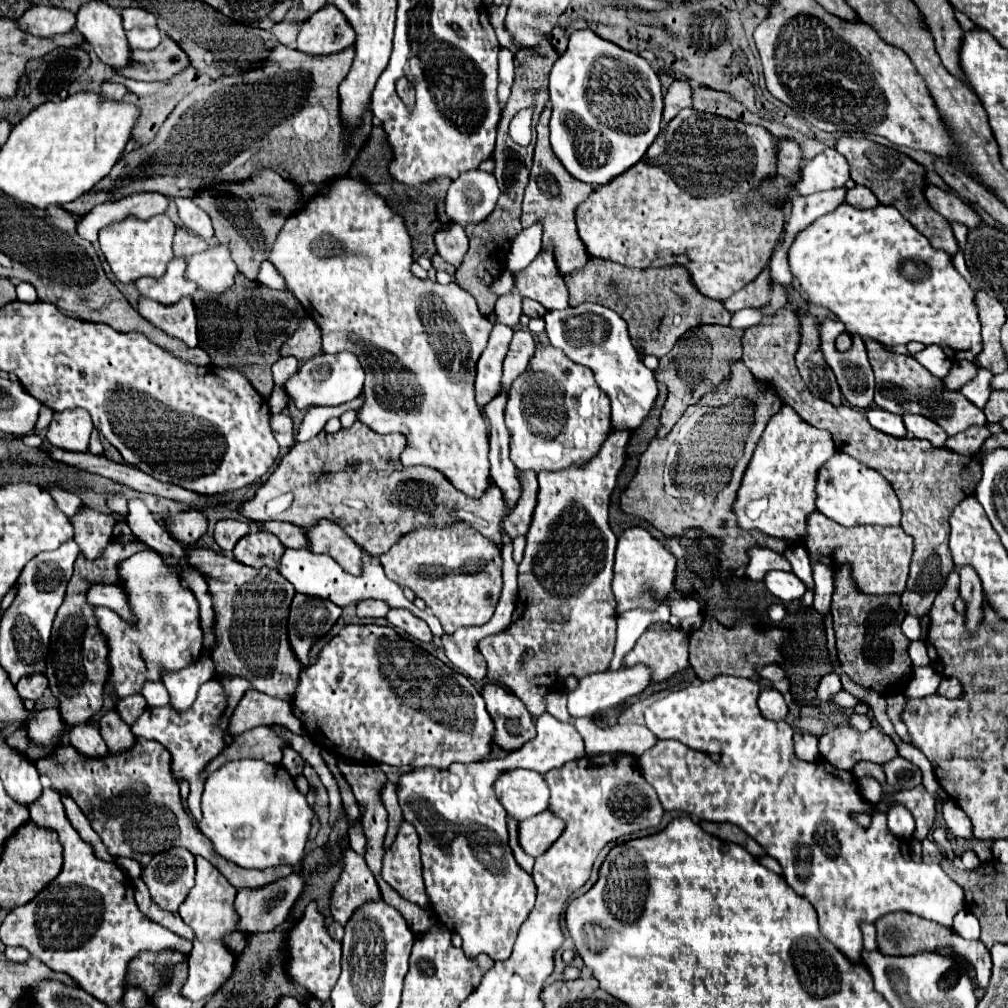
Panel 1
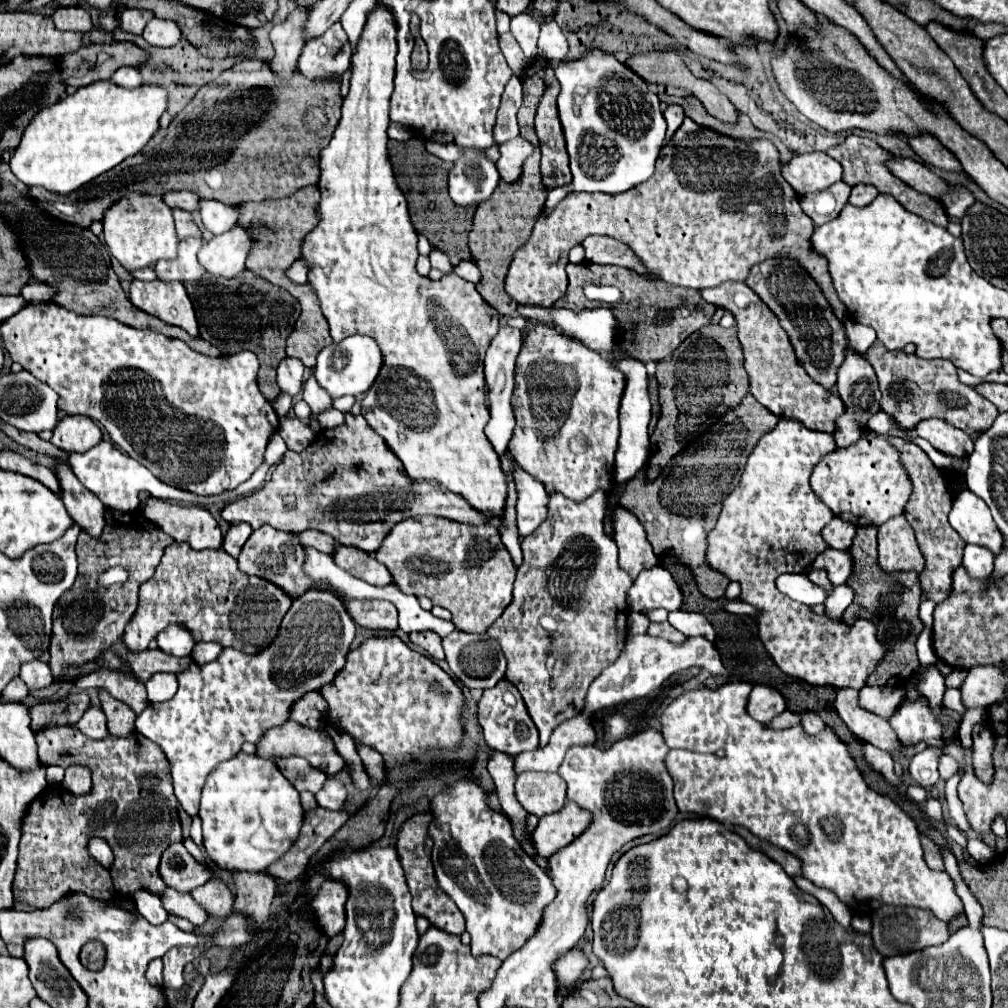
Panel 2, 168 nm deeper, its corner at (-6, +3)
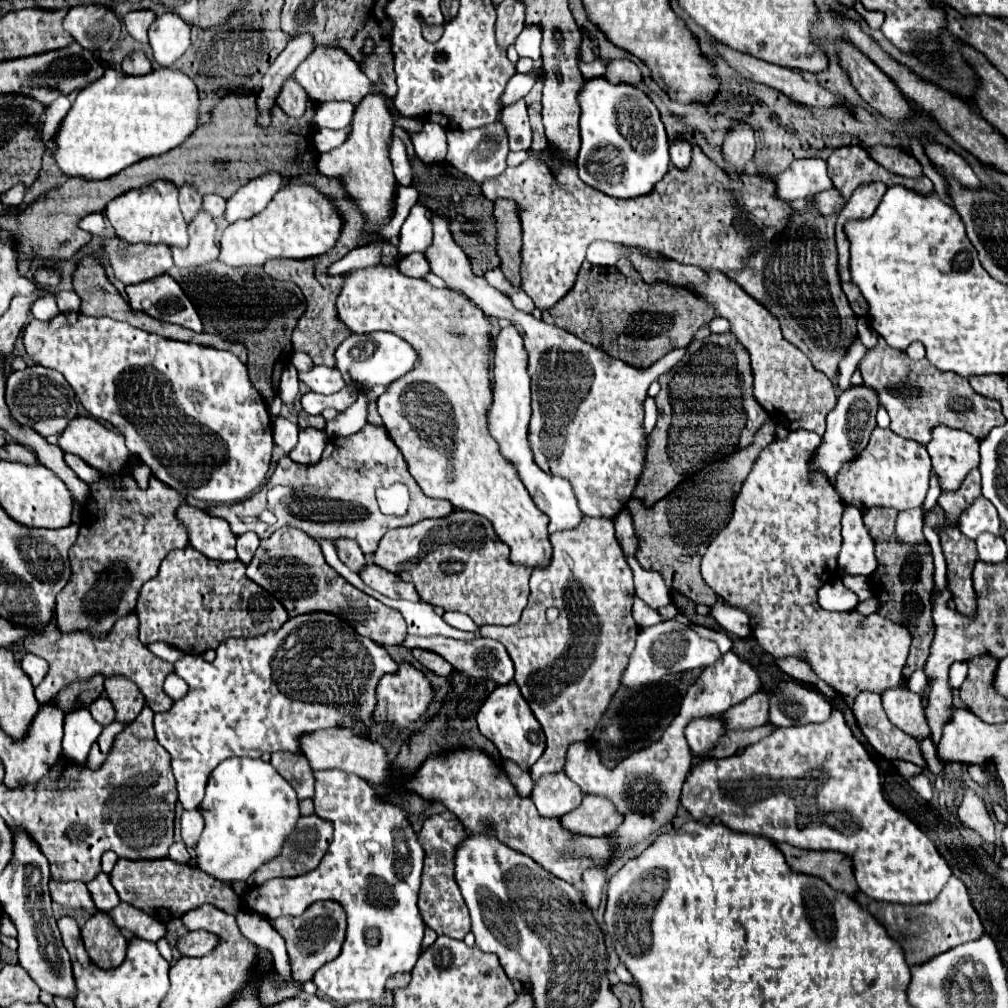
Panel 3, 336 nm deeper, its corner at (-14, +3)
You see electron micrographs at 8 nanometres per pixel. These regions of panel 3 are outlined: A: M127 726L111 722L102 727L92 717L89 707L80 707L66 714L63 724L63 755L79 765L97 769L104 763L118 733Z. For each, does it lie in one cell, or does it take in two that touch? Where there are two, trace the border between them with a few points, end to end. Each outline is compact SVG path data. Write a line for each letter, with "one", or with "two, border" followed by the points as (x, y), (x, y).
A: two, border (103, 727), (89, 749), (84, 763)

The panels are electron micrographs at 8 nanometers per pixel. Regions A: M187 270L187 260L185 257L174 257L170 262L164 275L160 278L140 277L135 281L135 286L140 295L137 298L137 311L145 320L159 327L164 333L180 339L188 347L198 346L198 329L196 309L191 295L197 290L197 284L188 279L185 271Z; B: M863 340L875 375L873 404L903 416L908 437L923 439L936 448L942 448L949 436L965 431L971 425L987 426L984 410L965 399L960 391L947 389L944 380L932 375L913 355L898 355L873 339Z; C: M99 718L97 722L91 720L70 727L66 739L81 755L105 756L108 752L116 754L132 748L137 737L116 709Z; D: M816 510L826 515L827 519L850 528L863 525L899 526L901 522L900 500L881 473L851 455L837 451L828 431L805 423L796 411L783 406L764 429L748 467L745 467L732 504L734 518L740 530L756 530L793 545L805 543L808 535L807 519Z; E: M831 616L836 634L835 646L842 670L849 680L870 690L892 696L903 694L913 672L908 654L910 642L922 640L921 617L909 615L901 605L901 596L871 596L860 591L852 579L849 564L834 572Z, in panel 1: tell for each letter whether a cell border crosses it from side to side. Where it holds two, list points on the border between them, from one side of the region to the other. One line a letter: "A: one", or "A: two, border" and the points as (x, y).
A: two, border (140, 296), (146, 295), (164, 304), (175, 302), (184, 295), (190, 296)
B: two, border (903, 416), (906, 413), (926, 416), (949, 435)
C: two, border (97, 722), (99, 733), (109, 751)
D: two, border (837, 452), (816, 472), (814, 503), (817, 509)
E: two, border (906, 613), (900, 627), (903, 634), (910, 641)

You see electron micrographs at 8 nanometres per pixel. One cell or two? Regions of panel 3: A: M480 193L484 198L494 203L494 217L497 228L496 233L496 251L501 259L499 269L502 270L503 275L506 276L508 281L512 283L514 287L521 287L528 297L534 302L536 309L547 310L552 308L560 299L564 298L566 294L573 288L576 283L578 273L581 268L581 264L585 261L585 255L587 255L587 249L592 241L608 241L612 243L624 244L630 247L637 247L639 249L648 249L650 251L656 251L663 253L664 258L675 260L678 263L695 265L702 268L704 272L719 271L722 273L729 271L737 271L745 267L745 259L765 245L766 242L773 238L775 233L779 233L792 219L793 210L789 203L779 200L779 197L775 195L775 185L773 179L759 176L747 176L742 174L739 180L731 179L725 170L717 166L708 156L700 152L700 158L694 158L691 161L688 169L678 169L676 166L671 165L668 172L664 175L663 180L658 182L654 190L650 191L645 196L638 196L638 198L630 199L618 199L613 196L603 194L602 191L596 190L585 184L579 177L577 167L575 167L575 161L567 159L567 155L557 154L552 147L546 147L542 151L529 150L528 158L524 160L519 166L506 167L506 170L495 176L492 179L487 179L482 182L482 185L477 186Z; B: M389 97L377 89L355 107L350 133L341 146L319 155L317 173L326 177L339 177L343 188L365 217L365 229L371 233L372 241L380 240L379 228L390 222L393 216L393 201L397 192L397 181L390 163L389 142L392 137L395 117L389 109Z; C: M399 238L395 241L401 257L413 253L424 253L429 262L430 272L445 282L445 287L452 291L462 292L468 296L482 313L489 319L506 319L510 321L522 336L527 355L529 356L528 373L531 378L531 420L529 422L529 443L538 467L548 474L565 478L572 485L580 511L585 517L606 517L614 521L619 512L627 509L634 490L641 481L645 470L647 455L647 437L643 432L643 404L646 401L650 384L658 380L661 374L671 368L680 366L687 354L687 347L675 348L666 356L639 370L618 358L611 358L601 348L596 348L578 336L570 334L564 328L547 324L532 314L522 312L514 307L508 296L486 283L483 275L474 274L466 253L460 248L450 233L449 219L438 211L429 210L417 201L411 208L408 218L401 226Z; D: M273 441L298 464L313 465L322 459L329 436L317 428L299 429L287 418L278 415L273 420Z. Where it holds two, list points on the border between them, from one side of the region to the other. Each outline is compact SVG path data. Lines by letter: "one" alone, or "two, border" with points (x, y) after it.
A: two, border (493, 202), (506, 198), (517, 206), (522, 231), (521, 286)
B: one
C: two, border (429, 211), (428, 217), (432, 235), (431, 241), (424, 252)
D: two, border (299, 429), (295, 446), (286, 454)

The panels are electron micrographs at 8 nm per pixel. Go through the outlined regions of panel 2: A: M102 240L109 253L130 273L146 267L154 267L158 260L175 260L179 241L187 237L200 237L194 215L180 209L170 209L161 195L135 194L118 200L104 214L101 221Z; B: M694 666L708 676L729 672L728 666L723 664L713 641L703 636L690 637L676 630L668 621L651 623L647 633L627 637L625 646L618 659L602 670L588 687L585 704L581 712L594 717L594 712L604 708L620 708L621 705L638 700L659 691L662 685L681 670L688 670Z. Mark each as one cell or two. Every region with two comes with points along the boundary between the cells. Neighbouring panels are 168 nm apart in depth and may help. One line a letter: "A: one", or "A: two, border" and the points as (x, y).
A: two, border (172, 209), (174, 229), (179, 240)
B: two, border (646, 633), (675, 643), (681, 643), (690, 637)

